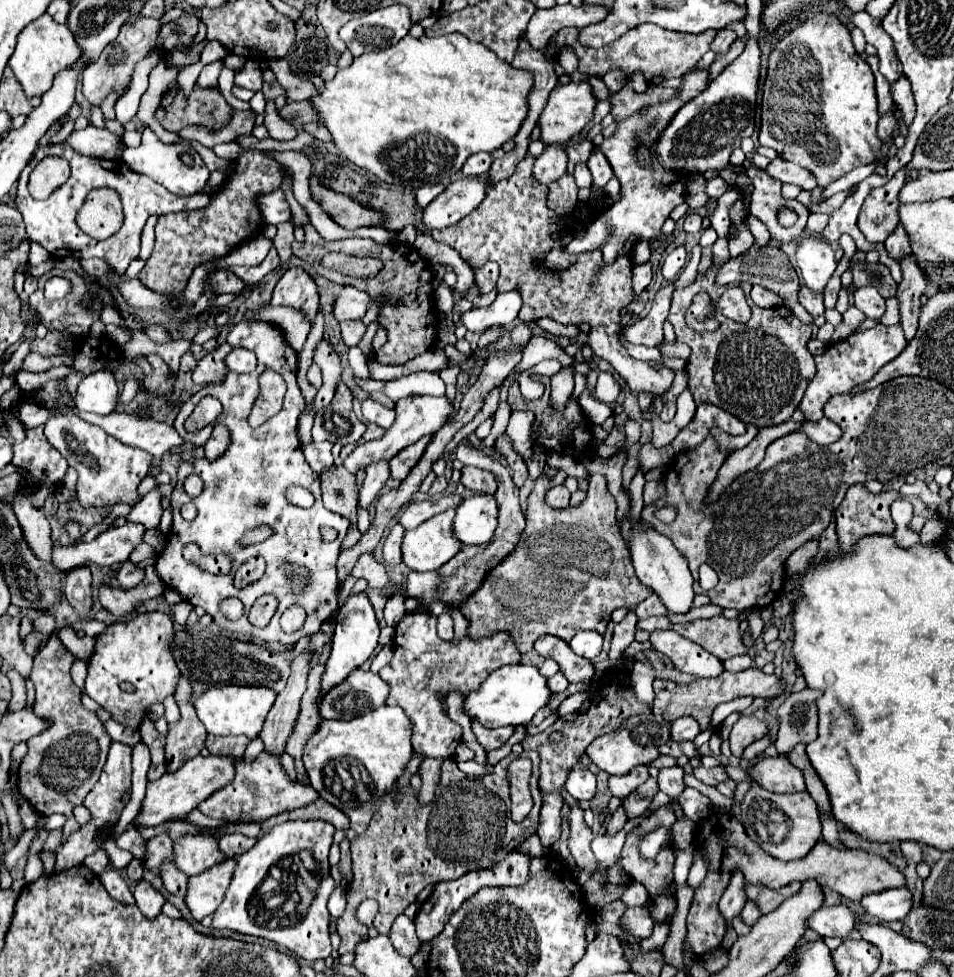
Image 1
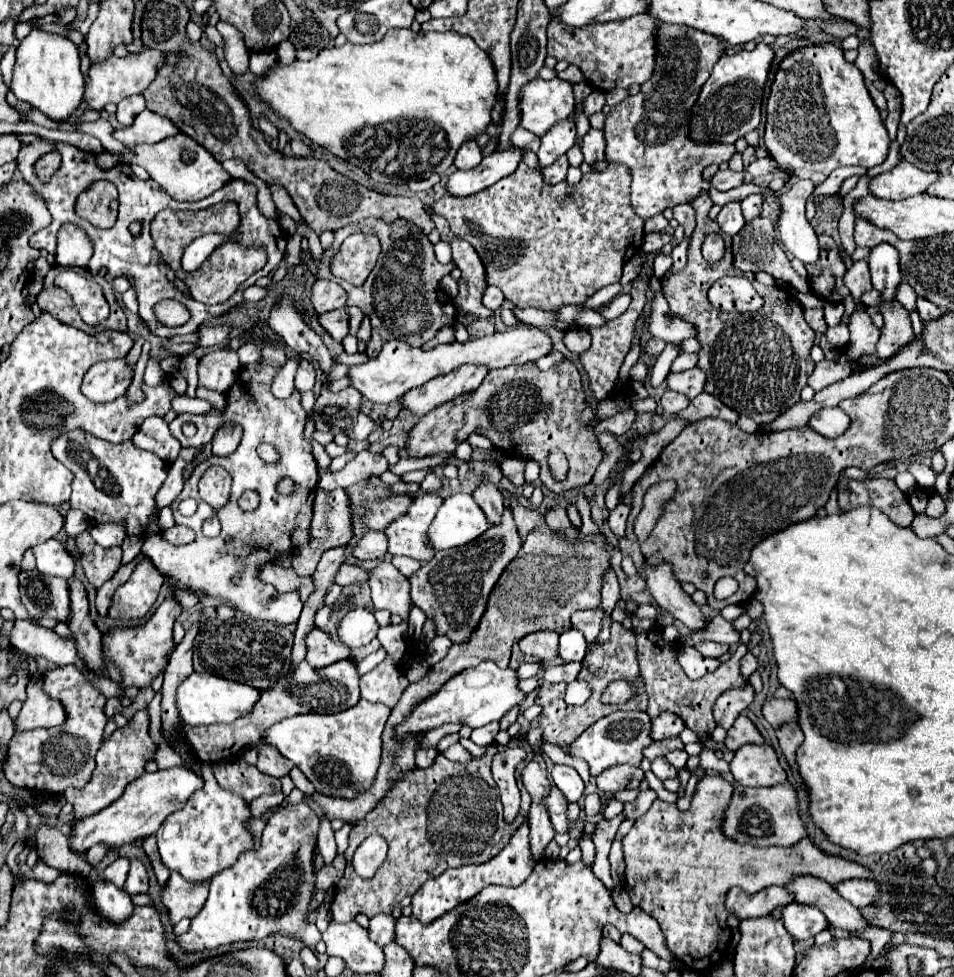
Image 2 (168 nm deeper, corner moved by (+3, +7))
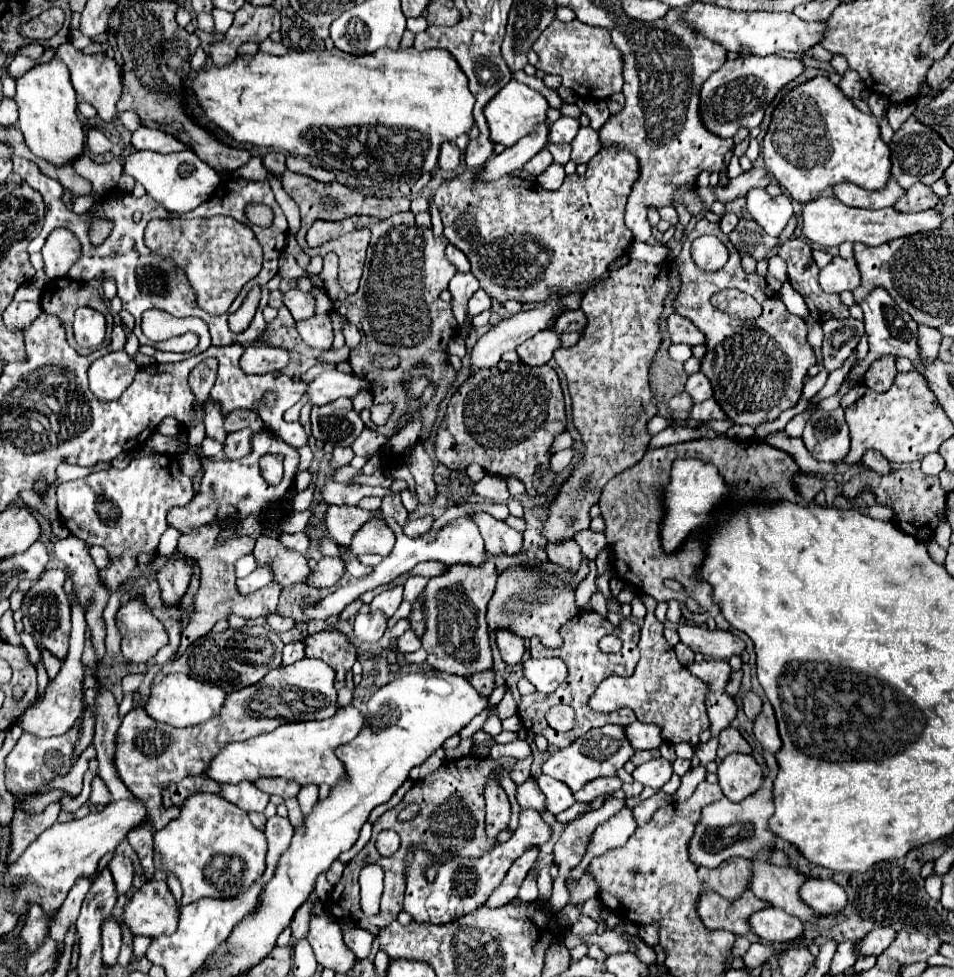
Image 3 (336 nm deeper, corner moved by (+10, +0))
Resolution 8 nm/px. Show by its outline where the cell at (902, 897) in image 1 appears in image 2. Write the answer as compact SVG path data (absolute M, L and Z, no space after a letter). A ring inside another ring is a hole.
M847 880L835 886L835 890L857 908L867 908L877 900L877 884L873 884L873 880Z

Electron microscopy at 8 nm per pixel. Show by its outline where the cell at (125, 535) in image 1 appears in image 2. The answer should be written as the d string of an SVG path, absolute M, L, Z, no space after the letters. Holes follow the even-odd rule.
M55 538L47 540L45 544L37 544L33 552L37 558L37 570L41 574L71 578L71 574L75 572L75 562L77 562L75 554L71 554L65 548L65 544L61 544Z

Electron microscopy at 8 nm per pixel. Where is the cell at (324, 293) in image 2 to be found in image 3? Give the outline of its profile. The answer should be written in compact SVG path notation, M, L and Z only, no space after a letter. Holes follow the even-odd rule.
M290 289L284 293L284 307L292 313L296 321L308 319L314 315L314 303L316 299L310 293L302 293L300 289Z

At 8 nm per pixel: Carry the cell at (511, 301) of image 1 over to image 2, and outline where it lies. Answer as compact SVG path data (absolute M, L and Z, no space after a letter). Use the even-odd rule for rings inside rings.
M489 286L489 288L487 288L487 308L489 308L489 310L497 312L497 310L501 308L503 300L505 300L505 296L499 292L497 286Z

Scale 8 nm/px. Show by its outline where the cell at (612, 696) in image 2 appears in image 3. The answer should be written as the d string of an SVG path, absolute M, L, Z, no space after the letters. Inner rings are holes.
M644 595L642 601L648 609L648 615L642 625L642 637L638 645L642 657L636 665L636 671L630 677L604 679L596 689L596 693L592 695L590 707L592 711L598 713L610 713L620 707L630 707L640 723L658 725L662 729L662 739L666 743L676 745L686 741L696 747L700 743L698 735L710 727L704 709L704 697L708 689L698 677L694 677L684 665L678 663L672 645L668 645L668 641L662 635L662 627L654 627L660 625L654 617L656 601L648 595Z

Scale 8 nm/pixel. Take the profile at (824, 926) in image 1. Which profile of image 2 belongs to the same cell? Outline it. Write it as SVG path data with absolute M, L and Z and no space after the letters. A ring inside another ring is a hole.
M791 902L783 908L781 920L795 940L815 938L819 932L829 928L829 920L825 920L825 914L819 908L797 902Z

